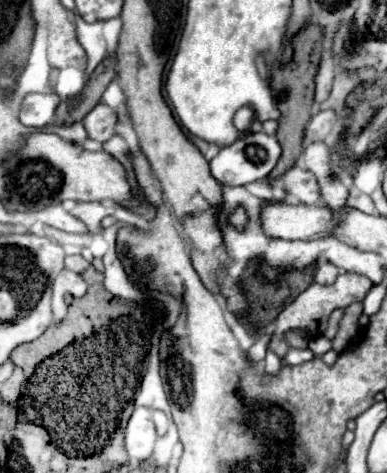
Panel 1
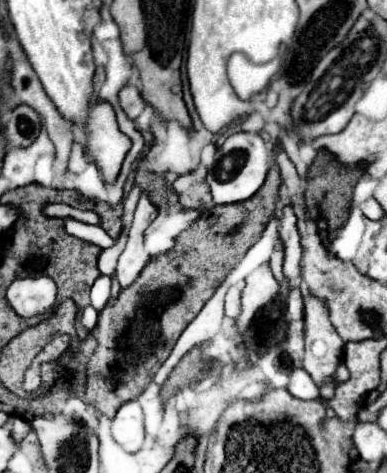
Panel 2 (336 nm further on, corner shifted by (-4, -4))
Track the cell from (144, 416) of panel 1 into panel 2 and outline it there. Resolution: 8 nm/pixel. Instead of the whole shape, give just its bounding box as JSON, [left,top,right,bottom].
[112,400,144,452]

